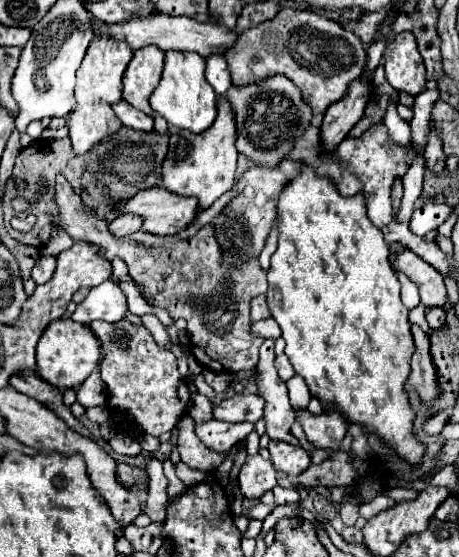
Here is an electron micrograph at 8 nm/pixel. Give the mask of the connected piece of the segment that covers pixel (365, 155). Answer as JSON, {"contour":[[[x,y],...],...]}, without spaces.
{"contour":[[[377,122],[367,128],[359,138],[346,137],[335,150],[335,156],[327,162],[323,162],[315,174],[317,176],[327,176],[339,190],[341,196],[355,196],[363,194],[365,196],[365,206],[369,212],[369,220],[377,226],[383,228],[393,220],[391,216],[391,188],[397,178],[403,178],[407,170],[411,168],[417,152],[413,142],[407,146],[399,146],[391,140],[387,128],[383,122]]]}

